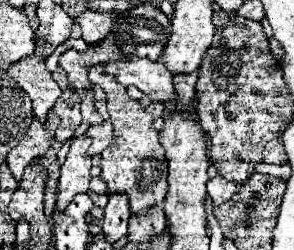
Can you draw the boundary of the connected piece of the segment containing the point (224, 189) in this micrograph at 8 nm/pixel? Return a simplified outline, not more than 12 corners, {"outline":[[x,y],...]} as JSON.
{"outline":[[220,175],[206,183],[214,207],[222,205],[238,185]]}

